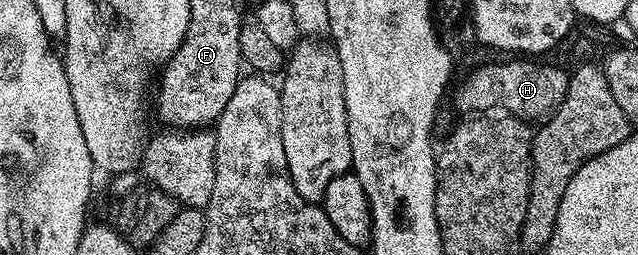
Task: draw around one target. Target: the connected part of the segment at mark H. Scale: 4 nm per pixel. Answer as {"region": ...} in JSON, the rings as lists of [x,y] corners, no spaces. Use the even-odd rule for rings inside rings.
{"region":[[[511,57],[508,63],[487,63],[484,67],[479,67],[463,84],[459,87],[455,99],[459,102],[459,107],[463,113],[487,113],[492,109],[502,109],[508,115],[516,115],[519,119],[528,121],[546,121],[551,118],[551,114],[561,105],[561,101],[567,92],[568,72],[562,71],[559,67],[550,67],[543,61],[532,61],[527,57]]]}

